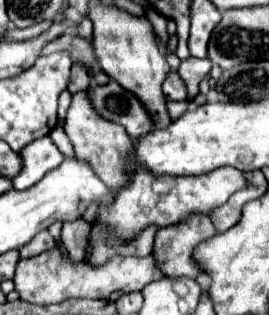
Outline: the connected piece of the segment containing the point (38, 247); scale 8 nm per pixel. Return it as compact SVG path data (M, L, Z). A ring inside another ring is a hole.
M48 230L41 231L33 239L19 250L20 258L30 258L37 256L48 249L51 250L56 243Z

